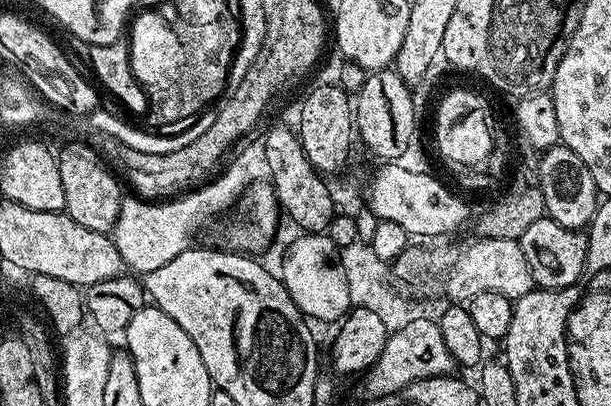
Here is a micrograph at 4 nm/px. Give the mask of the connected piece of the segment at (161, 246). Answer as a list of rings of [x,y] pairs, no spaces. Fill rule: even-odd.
[[[228,170],[217,182],[212,182],[209,186],[194,191],[193,194],[181,193],[171,200],[159,202],[145,200],[140,196],[125,197],[121,201],[116,227],[110,231],[110,237],[116,243],[117,250],[129,271],[140,276],[149,274],[154,272],[154,268],[162,268],[162,264],[170,264],[174,256],[189,249],[193,245],[192,237],[215,214],[222,213],[228,205],[231,207],[245,190],[243,176],[236,170]]]

